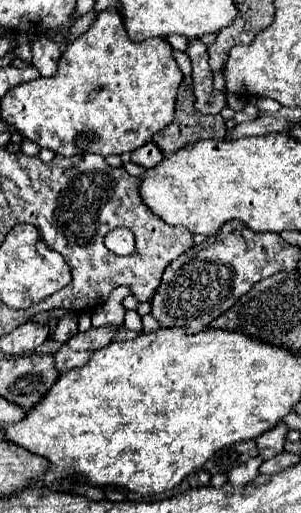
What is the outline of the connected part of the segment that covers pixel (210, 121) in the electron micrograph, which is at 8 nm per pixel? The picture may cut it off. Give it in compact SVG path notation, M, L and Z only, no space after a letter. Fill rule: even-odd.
M187 77L179 85L175 119L165 127L165 131L156 133L152 138L164 156L201 139L225 139L225 119L221 115L201 115L195 111L193 99L191 79Z

